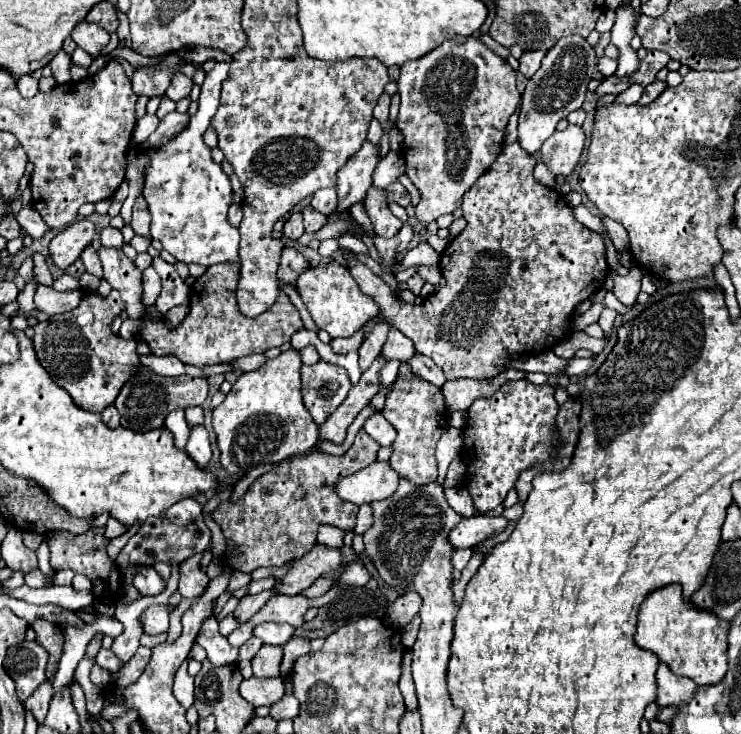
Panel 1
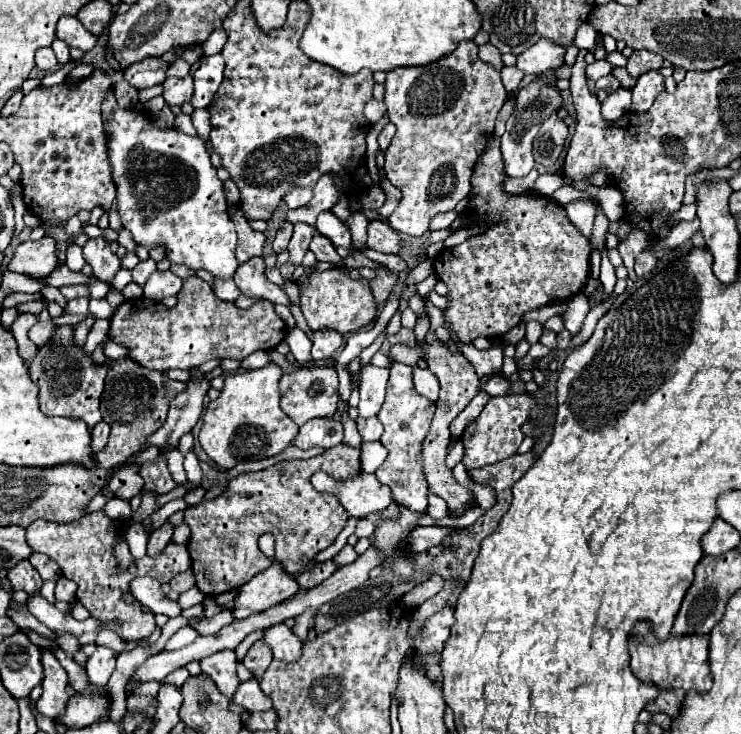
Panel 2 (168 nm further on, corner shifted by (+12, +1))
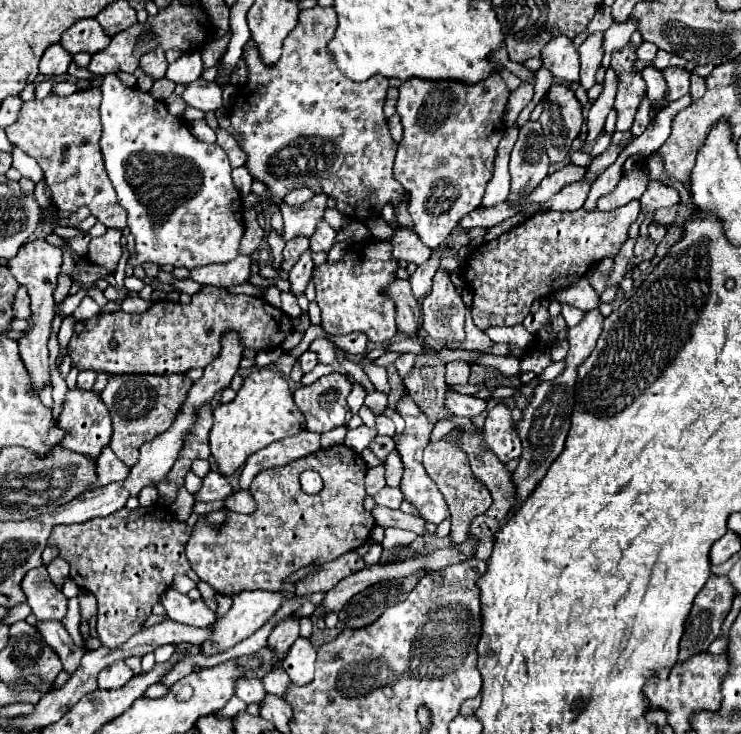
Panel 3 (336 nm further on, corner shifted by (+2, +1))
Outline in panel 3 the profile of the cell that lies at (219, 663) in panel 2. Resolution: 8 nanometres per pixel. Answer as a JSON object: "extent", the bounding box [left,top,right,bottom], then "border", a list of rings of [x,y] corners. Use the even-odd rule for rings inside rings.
{"extent":[234,674,266,704],"border":[[[242,674],[242,676],[236,680],[234,696],[238,696],[240,700],[244,700],[246,704],[260,702],[264,694],[266,694],[266,690],[262,688],[262,682],[260,682],[258,678],[248,678],[248,676]]]}

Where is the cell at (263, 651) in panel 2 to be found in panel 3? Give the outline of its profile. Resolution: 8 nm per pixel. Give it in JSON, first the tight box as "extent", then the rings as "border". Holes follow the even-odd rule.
{"extent":[268,618,298,662],"border":[[[286,618],[280,622],[272,634],[268,636],[268,648],[276,654],[276,662],[282,660],[282,656],[288,652],[288,648],[298,638],[298,618]]]}

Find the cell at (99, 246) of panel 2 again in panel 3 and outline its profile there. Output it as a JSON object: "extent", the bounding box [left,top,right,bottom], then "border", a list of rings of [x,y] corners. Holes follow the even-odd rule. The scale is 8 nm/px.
{"extent":[88,228,122,272],"border":[[[108,228],[104,236],[92,238],[90,250],[88,250],[88,262],[102,268],[110,268],[110,272],[114,272],[122,256],[120,238],[122,238],[122,232],[116,228]]]}

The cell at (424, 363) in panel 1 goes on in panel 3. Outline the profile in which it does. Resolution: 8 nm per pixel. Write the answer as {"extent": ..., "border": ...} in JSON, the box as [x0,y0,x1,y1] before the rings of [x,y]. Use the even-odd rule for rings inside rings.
{"extent":[446,388,486,418],"border":[[[446,388],[446,408],[456,414],[456,416],[466,416],[466,418],[476,418],[486,410],[486,400],[474,398],[468,394],[460,394],[456,390]]]}

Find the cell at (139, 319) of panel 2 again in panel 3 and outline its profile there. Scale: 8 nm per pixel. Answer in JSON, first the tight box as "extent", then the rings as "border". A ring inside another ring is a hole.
{"extent":[68,286,294,374],"border":[[[202,286],[190,304],[158,300],[142,314],[118,310],[82,320],[74,328],[68,350],[80,370],[90,368],[108,374],[184,374],[190,368],[206,368],[216,360],[226,332],[236,332],[244,348],[260,352],[282,346],[288,334],[294,332],[294,326],[280,308],[270,306],[262,298]],[[110,340],[116,340],[118,346],[110,348]]]}

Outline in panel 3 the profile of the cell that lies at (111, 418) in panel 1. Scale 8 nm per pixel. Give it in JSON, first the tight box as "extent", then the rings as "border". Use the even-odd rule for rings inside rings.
{"extent":[98,446,128,486],"border":[[[106,446],[98,456],[98,486],[106,486],[110,482],[124,480],[128,476],[128,466],[124,466],[112,452],[110,446]]]}

